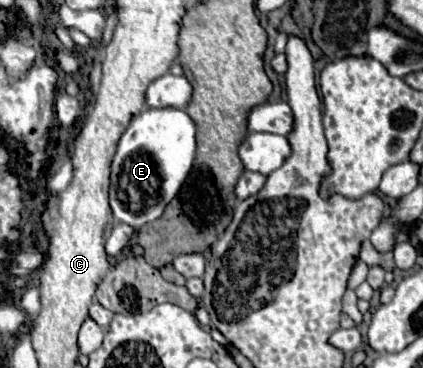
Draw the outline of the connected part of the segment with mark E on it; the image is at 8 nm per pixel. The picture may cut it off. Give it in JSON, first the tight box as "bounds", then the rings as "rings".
{"bounds":[110,108,196,228],"rings":[[[146,108],[118,140],[110,176],[110,208],[116,220],[140,228],[162,216],[166,204],[182,188],[196,152],[196,126],[184,110]]]}

